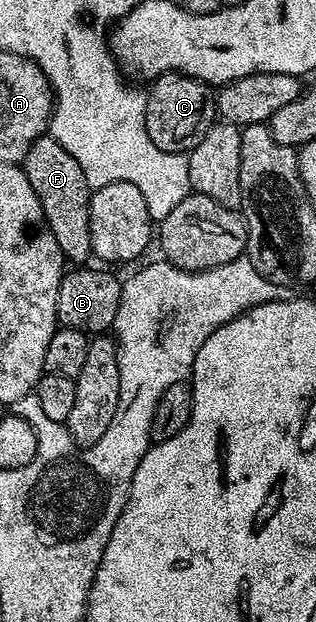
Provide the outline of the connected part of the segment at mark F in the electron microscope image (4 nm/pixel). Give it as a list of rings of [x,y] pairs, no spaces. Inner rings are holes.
[[[43,136],[36,139],[32,148],[21,160],[21,168],[32,184],[32,190],[40,200],[42,214],[46,217],[46,227],[56,236],[60,244],[63,259],[70,264],[86,264],[91,261],[92,232],[90,231],[90,195],[92,193],[88,180],[84,180],[84,168],[60,148],[55,138]]]

